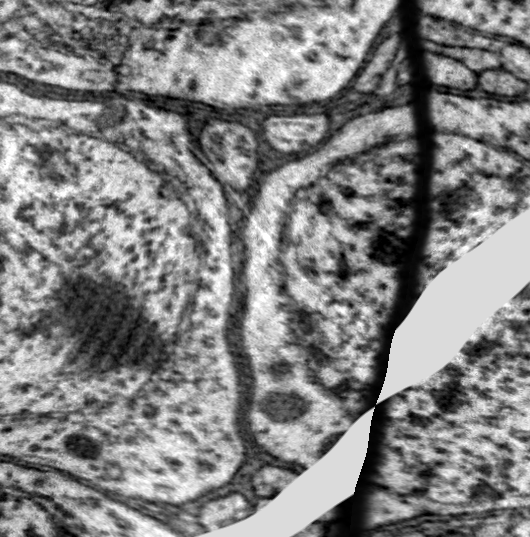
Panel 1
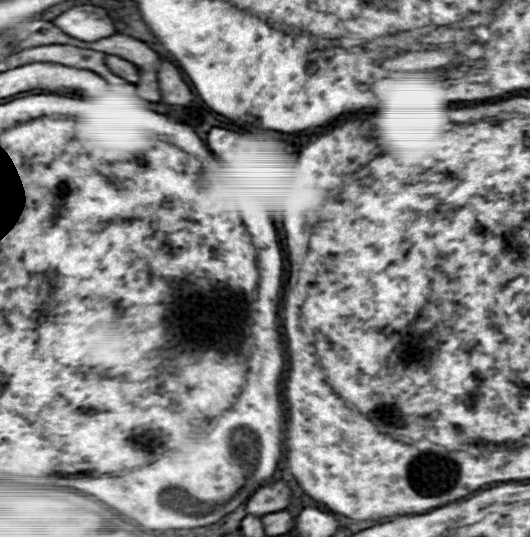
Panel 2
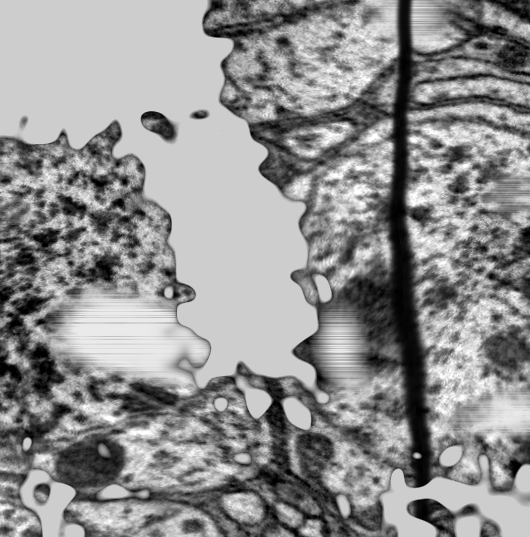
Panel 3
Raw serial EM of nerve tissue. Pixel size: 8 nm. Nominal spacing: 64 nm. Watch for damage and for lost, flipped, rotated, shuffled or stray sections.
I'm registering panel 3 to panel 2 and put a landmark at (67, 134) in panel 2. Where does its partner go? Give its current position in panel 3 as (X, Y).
(455, 137)

